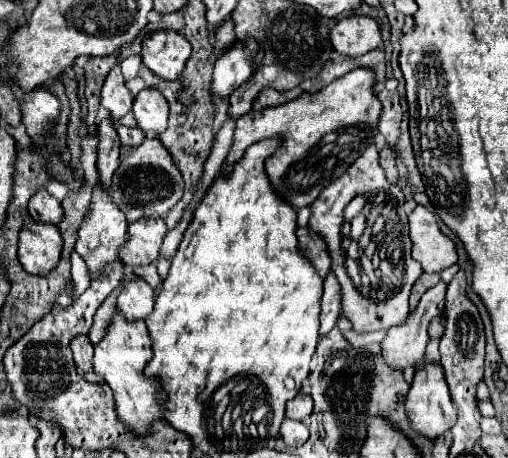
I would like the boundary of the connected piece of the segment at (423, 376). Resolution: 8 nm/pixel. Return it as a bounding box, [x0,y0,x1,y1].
[406,360,456,440]

